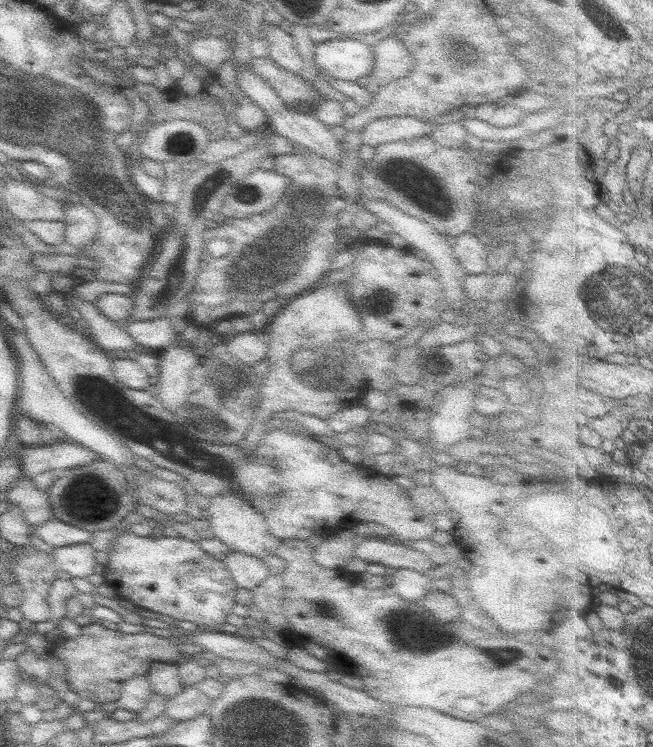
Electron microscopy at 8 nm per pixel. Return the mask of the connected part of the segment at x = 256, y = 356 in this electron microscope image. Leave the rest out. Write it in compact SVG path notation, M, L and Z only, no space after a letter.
M265 328L235 334L227 344L228 352L245 365L254 366L268 356L269 334Z

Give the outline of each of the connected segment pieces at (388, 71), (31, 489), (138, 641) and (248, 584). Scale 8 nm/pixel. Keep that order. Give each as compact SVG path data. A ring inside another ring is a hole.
M394 30L390 34L394 36L388 36L376 46L374 76L378 78L380 86L404 78L414 66L414 56L396 36L397 32Z
M26 476L14 482L14 486L8 490L7 501L22 509L35 531L38 526L46 524L46 520L54 519L49 494L38 488L34 480Z
M90 624L82 627L79 638L64 640L60 647L51 649L51 657L67 665L67 682L78 698L91 699L110 709L120 698L123 685L136 676L148 675L154 662L178 664L182 656L179 647L148 632L124 634L120 630L108 630L102 624Z
M229 550L223 561L238 588L254 590L272 571L267 560L236 551Z

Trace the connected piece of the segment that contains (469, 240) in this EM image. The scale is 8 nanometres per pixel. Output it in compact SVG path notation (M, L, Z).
M472 232L462 234L451 240L456 257L464 264L468 275L482 274L488 270L488 252L490 248L484 246L487 240L478 240Z

